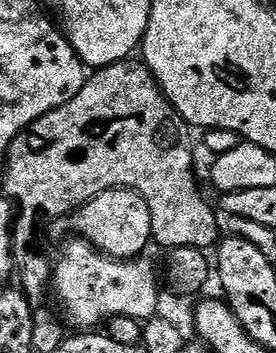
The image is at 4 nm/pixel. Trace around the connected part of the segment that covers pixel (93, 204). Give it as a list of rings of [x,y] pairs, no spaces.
[[[107,190],[94,196],[75,214],[70,223],[79,237],[110,258],[139,258],[145,253],[148,242],[153,241],[152,217],[148,201],[137,190]]]

